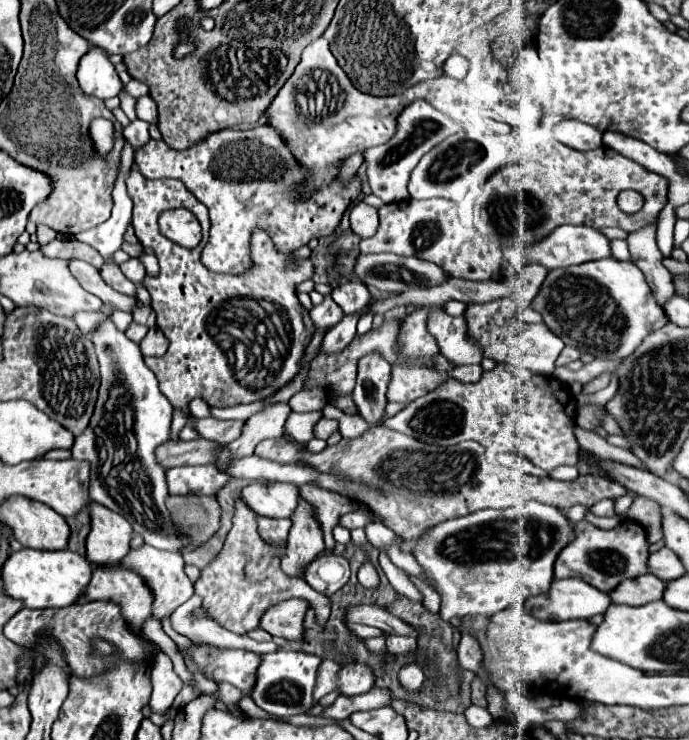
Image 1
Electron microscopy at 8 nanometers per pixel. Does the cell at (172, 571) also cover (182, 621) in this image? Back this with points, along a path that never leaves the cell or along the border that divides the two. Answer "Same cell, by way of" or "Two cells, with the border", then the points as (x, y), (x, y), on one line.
Two cells, with the border (170, 619), (172, 617), (172, 614), (181, 605), (184, 605), (192, 596), (194, 596)

